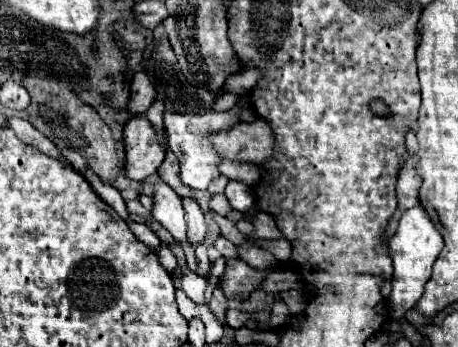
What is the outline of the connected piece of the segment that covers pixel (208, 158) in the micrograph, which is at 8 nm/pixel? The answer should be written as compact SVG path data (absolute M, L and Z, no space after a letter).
M243 104L235 105L227 113L205 113L205 115L181 115L181 113L173 113L173 111L167 111L167 109L163 111L169 149L173 151L173 155L179 161L179 177L181 177L181 183L187 185L193 191L193 195L191 195L193 201L197 201L195 191L207 189L207 185L213 179L219 177L217 163L221 161L221 157L207 145L207 135L211 131L221 131L221 129L233 127L233 123L238 123L237 113L241 108L243 108Z

